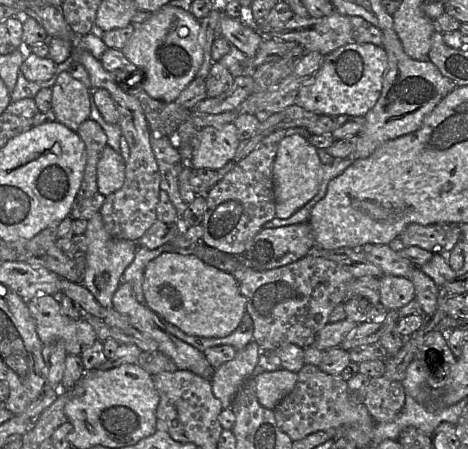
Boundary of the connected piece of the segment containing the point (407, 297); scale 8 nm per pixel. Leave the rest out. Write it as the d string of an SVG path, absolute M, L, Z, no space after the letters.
M392 275L380 277L380 303L387 310L399 310L413 299L415 288L408 278Z

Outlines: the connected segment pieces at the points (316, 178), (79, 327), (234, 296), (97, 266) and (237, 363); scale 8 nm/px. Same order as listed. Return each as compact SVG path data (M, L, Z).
M299 134L286 135L279 143L272 167L277 218L289 218L318 193L323 176L323 164L317 150Z
M39 295L27 300L27 306L43 344L63 340L67 355L80 355L97 340L87 320L83 317L71 319L62 313L57 296Z
M164 252L145 267L142 290L146 306L163 321L184 333L204 338L230 335L246 313L246 299L230 274L210 266L195 255Z
M95 213L88 220L85 231L87 238L87 251L85 254L85 273L82 285L86 287L97 302L104 308L112 308L112 298L121 283L125 269L132 263L137 248L137 242L131 240L115 239L111 237L104 228L102 216Z
M252 340L232 360L215 369L211 387L214 397L221 402L223 409L230 408L241 385L251 378L261 352L257 343Z

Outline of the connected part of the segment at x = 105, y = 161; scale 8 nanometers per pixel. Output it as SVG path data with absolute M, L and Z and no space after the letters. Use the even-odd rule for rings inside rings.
M106 145L97 163L98 192L105 197L122 187L125 181L125 161Z

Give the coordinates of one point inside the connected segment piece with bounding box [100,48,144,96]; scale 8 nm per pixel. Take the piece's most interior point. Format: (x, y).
(113, 60)

